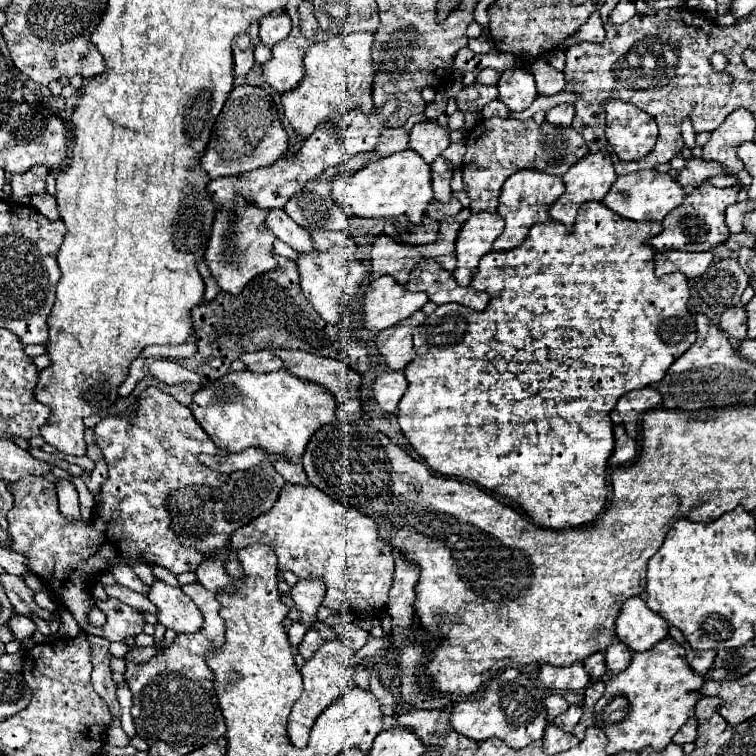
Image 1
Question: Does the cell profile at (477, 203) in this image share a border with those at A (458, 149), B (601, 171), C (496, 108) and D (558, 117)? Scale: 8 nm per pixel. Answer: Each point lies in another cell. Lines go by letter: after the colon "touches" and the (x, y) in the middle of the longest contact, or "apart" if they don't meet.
A: touches (463, 155)
B: touches (575, 163)
C: touches (496, 116)
D: touches (557, 125)

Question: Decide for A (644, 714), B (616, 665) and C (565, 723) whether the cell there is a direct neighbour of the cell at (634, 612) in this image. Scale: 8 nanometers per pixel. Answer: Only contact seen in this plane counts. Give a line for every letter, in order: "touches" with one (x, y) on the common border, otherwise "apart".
A: touches (652, 645)
B: touches (625, 645)
C: apart

